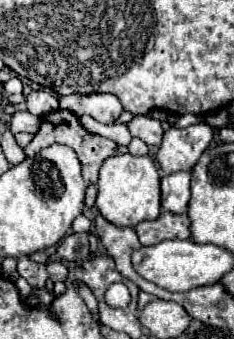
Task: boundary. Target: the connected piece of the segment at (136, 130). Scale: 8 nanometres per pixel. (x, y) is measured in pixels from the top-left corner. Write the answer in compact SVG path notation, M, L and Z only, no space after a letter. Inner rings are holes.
M136 116L136 118L128 124L128 128L130 128L132 136L144 140L146 144L156 144L156 146L158 146L158 144L162 142L162 134L164 134L164 130L162 130L160 122L154 120L154 118Z

